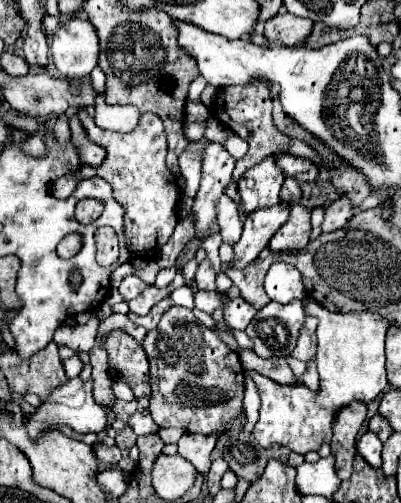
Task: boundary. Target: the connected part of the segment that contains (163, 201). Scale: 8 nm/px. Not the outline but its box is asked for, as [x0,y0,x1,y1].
[76,108,180,254]

